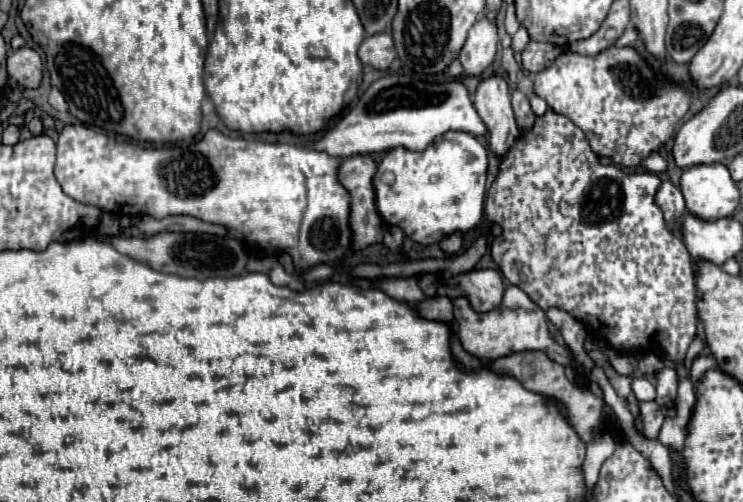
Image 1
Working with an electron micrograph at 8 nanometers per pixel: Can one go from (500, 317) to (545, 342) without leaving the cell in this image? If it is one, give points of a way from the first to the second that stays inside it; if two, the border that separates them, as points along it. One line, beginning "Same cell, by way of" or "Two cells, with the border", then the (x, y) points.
Same cell, by way of (520, 330), (534, 343)

